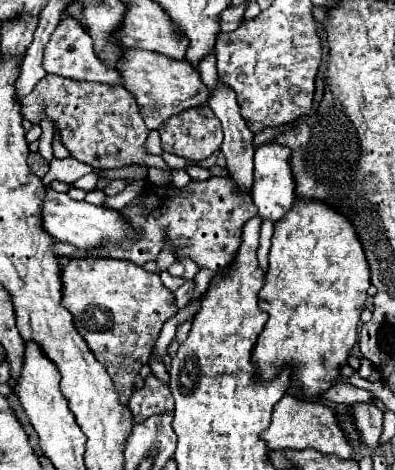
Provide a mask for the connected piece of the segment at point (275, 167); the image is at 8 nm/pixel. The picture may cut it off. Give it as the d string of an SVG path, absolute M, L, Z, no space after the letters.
M263 144L255 150L255 182L253 182L251 198L259 210L259 216L271 222L281 220L295 204L295 182L287 160L289 160L289 150L283 146Z

